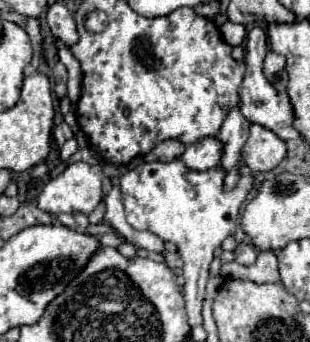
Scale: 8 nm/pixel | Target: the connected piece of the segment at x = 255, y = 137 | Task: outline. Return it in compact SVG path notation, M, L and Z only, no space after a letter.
M250 125L250 135L242 149L242 159L250 171L270 171L286 155L286 143L262 125Z

